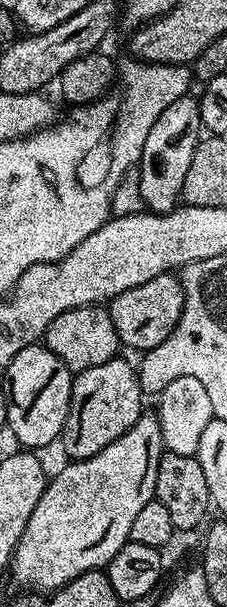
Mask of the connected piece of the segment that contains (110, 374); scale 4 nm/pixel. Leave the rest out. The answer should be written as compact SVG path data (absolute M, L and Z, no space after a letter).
M123 356L79 371L72 380L70 408L62 435L64 450L69 454L67 457L72 460L89 458L102 452L106 444L114 444L118 436L125 434L140 419L140 398L142 391L137 367L133 363L131 366Z

